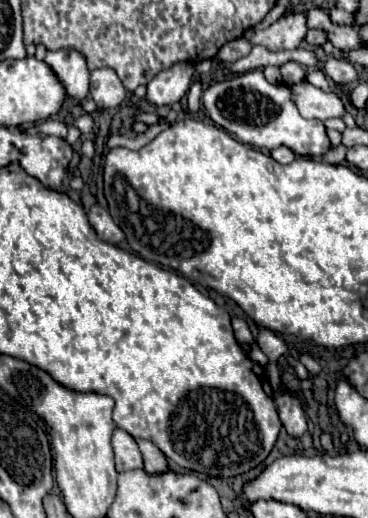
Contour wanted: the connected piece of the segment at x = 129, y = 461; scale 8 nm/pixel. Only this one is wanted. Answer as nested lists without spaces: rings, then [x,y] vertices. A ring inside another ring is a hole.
[[[120,428],[114,430],[112,436],[112,448],[116,454],[116,470],[118,472],[126,472],[126,470],[136,470],[142,468],[142,454],[136,446],[136,442],[132,440],[132,436]]]

